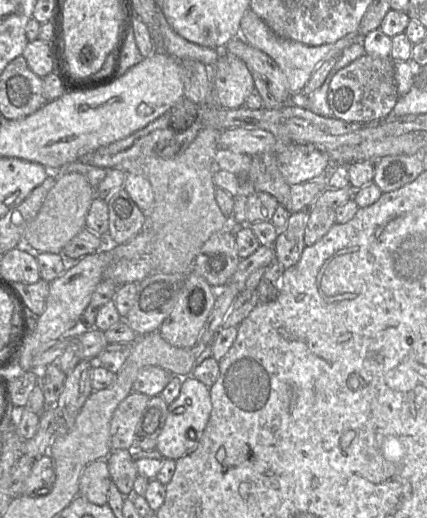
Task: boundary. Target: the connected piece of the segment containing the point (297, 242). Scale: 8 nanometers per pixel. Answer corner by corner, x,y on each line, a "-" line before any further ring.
309,210
291,213
286,227
279,230
273,248
275,261
285,269
294,266
303,253
306,246
304,234
308,216

